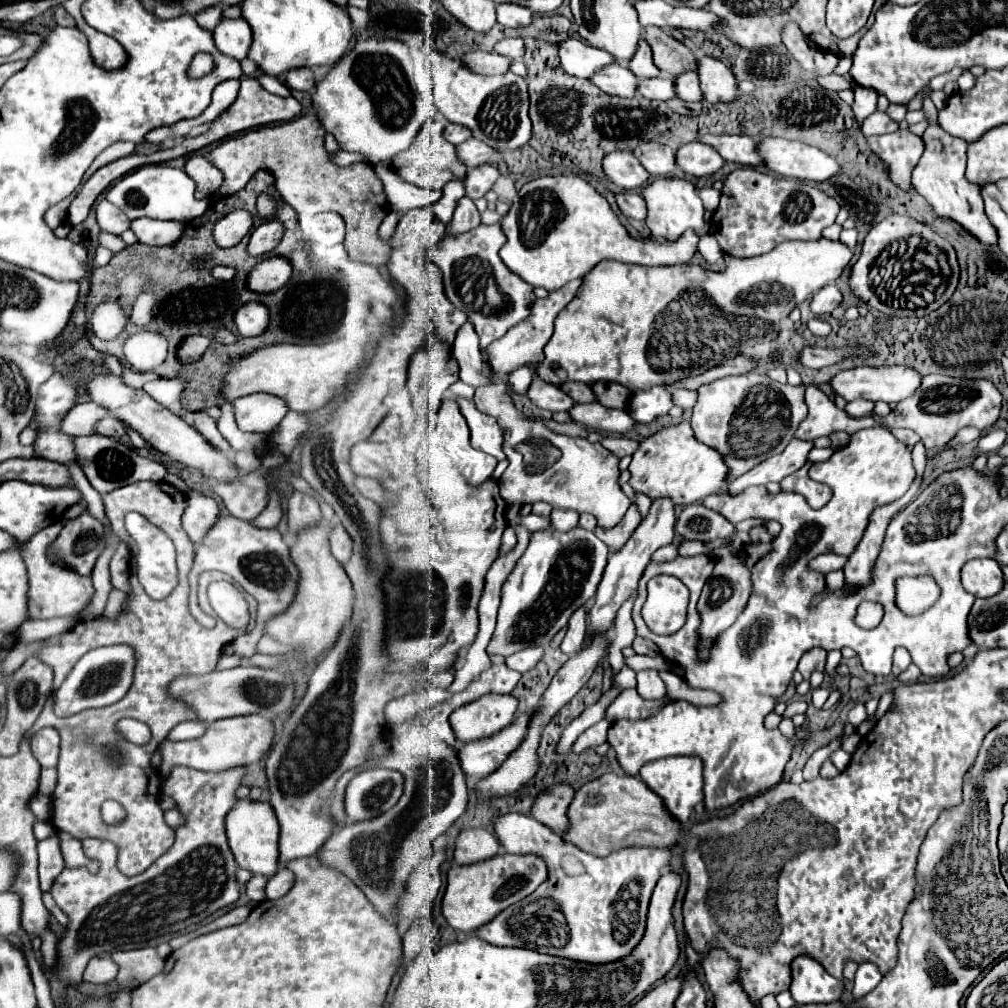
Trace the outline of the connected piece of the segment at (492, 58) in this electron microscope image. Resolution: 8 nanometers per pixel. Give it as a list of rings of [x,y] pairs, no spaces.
[[[485,51],[465,53],[463,57],[459,57],[459,61],[465,61],[465,65],[473,73],[481,73],[481,75],[505,73],[509,69],[509,63],[511,63],[507,57],[503,57],[499,53],[485,53]]]

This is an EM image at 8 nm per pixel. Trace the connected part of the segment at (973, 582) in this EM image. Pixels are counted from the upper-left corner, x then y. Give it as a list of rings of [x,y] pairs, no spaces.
[[[971,559],[961,569],[961,583],[975,597],[993,597],[1003,589],[1003,573],[995,559]]]

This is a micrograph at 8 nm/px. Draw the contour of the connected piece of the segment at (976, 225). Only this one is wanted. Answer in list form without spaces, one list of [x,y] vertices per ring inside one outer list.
[[[929,127],[923,135],[923,141],[925,141],[925,153],[913,171],[913,185],[917,193],[927,199],[927,203],[933,207],[933,213],[937,217],[951,219],[959,223],[967,233],[971,233],[979,243],[997,247],[997,239],[999,239],[997,229],[991,225],[991,221],[985,215],[981,185],[971,183],[965,177],[967,141],[945,133],[941,127]]]

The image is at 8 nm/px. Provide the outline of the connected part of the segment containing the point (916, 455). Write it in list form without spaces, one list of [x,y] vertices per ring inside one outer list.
[[[917,443],[917,445],[913,447],[913,465],[915,465],[915,471],[917,471],[919,477],[923,475],[925,461],[927,461],[927,457],[925,457],[925,447],[923,447],[921,443]]]

